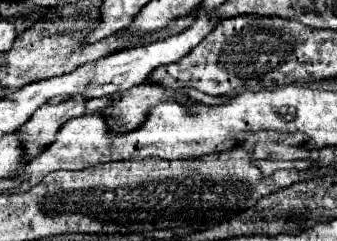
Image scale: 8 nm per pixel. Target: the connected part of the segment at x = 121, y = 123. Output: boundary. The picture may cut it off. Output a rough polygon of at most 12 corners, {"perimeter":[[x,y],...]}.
{"perimeter":[[150,84],[118,92],[104,110],[112,132],[144,122],[156,102],[190,102],[186,94]]}

